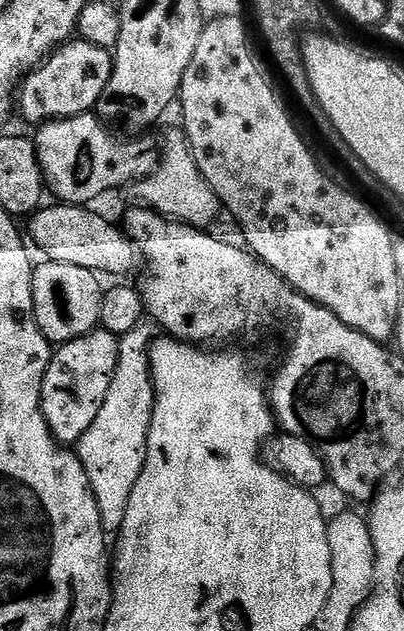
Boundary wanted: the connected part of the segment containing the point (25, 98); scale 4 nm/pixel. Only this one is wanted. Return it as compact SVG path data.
M82 39L60 45L38 69L22 78L17 89L17 113L27 121L46 123L92 112L111 78L112 60L112 50L93 47Z

